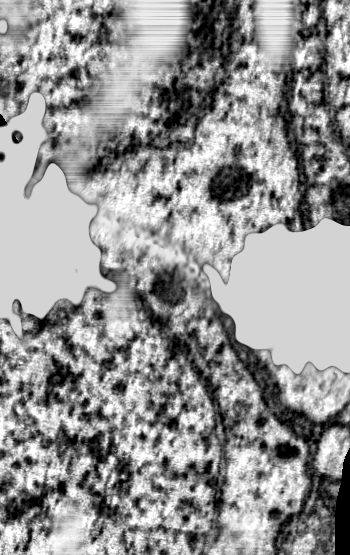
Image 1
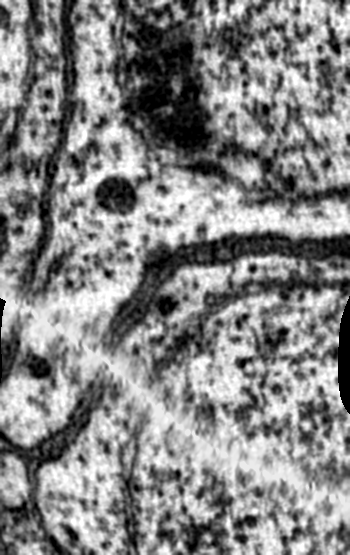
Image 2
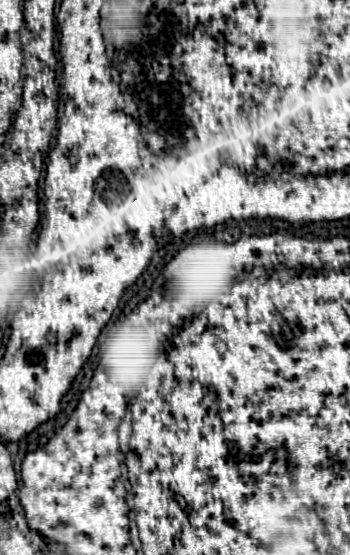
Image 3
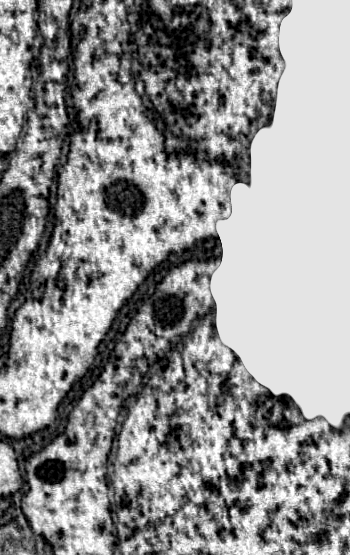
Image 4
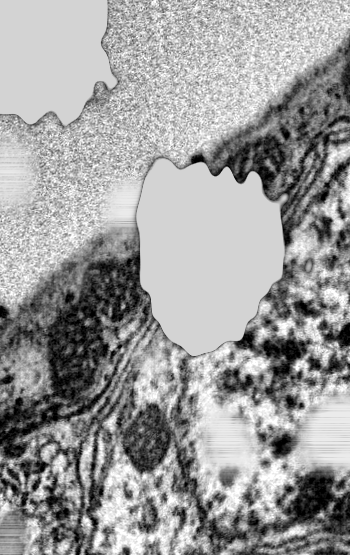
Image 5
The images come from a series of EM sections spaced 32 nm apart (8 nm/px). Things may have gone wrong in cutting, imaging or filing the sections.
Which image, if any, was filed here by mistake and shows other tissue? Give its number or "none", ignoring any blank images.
5

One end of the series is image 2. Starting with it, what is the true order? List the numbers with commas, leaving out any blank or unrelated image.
2, 3, 1, 4

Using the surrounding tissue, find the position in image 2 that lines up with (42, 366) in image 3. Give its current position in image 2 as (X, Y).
(50, 378)

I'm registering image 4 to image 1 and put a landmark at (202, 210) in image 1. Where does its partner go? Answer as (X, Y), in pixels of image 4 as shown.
(152, 224)

